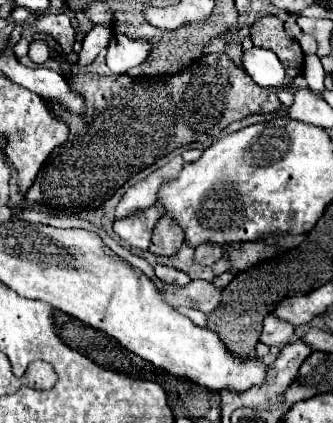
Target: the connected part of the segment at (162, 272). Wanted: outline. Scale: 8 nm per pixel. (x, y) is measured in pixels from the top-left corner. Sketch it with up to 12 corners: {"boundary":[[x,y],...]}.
{"boundary":[[156,265],[154,273],[162,283],[184,287],[190,277],[178,269]]}

